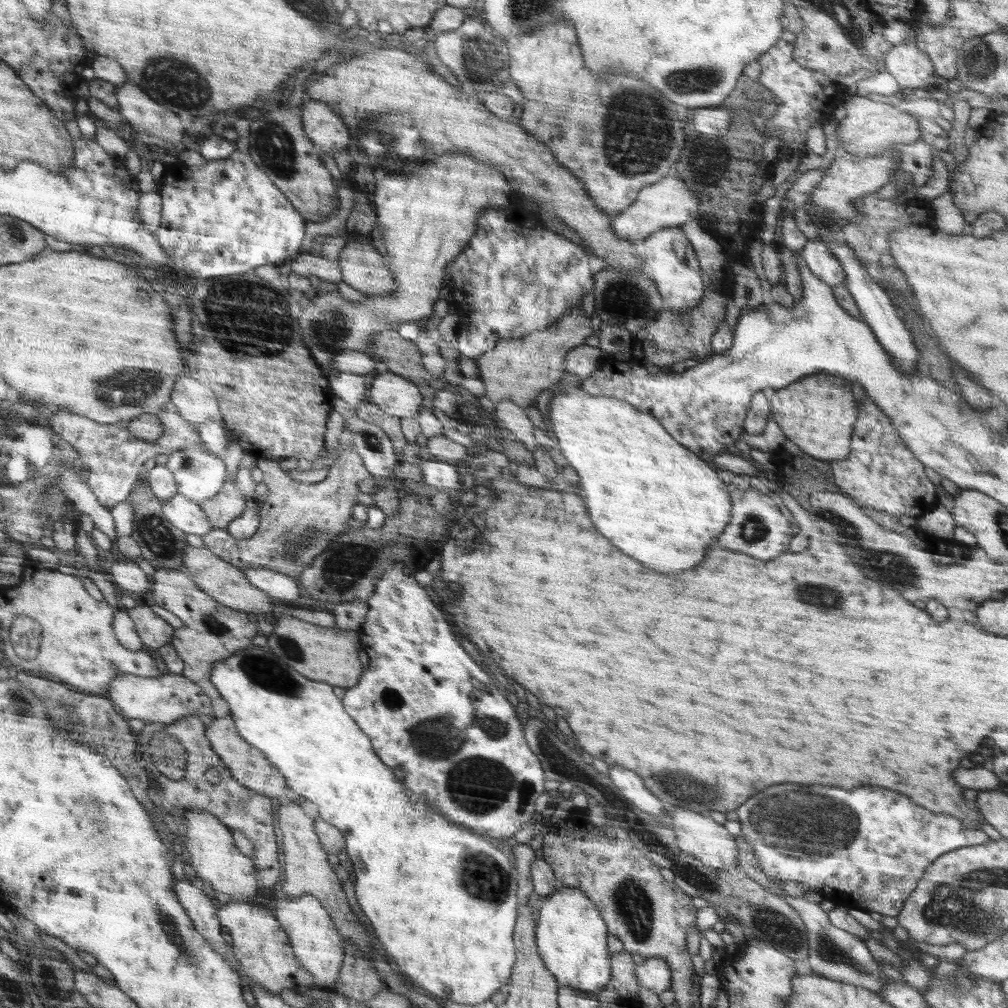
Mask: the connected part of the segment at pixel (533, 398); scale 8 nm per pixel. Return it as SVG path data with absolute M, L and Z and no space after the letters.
M581 307L570 309L560 321L541 331L528 333L526 336L504 339L498 342L496 348L489 353L474 359L480 370L480 378L486 392L482 402L494 411L500 401L510 400L524 410L528 406L540 403L544 407L544 400L549 391L564 376L564 362L566 352L582 346L590 334L590 318Z

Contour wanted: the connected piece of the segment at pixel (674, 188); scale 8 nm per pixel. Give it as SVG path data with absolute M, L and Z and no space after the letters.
M678 174L662 178L662 182L646 187L638 192L638 198L634 206L629 206L622 214L614 218L614 230L618 237L627 239L634 243L644 241L652 233L658 232L670 226L680 226L680 222L690 222L698 216L698 208L702 206L701 198L689 187L689 184L682 184Z

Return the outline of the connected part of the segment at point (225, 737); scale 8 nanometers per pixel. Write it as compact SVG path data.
M232 712L226 717L211 719L209 724L210 727L207 727L207 734L213 742L214 750L233 771L233 775L238 781L245 783L246 786L250 787L250 790L257 790L258 793L270 795L270 798L280 798L288 803L297 802L298 804L300 804L299 800L304 800L301 795L296 794L289 786L285 775L281 773L279 768L274 766L274 763L271 763L260 749L250 745L245 738L242 738Z

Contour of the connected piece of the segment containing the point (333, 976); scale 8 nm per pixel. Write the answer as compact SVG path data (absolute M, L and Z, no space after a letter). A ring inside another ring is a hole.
M303 894L302 897L294 899L272 898L268 902L276 911L275 917L280 921L282 929L290 937L290 945L296 959L314 975L316 986L332 989L333 984L337 984L341 966L344 964L345 945L344 938L336 931L328 911L322 907L318 898L311 894Z

